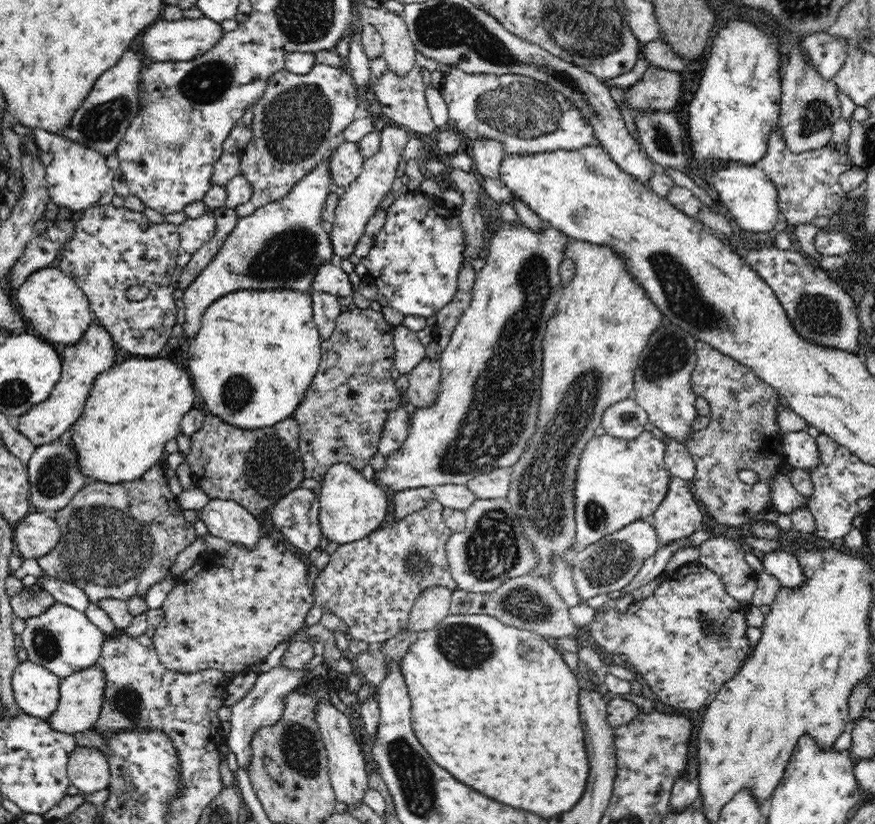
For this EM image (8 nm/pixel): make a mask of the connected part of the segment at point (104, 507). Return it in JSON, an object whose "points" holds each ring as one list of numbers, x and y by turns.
{"points":[[156,464,136,480,117,483,89,480,67,508,53,514,61,536,56,548,37,560,44,574,82,588,97,605,106,598,126,600,133,594,144,597,150,586,162,582,178,554,197,538,193,524,184,519,184,510,168,488,164,470,163,464]]}

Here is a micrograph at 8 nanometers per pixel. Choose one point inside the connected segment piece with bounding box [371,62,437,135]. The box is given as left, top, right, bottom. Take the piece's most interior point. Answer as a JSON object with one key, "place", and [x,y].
{"place":[402,98]}

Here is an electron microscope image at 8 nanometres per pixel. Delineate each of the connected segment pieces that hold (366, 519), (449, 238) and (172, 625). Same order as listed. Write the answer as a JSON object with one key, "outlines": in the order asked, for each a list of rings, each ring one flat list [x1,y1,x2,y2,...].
{"outlines":[[[348,463,333,464,321,480,319,525,322,534,339,544,363,539,374,532,388,516,386,491,372,484]],[[396,191,389,207,385,210,384,226,372,237,370,252,361,258,368,270,368,278,378,289,378,293,388,299,388,305,405,316,418,315,428,318,444,308,457,292,457,275,462,268,464,256,464,232,459,212,446,206,440,198]],[[264,533,258,546,254,550,248,550,241,546,231,544,228,554,218,554,216,559,211,563,195,563,193,567,184,571,180,576,180,583,174,586,174,590,168,593,162,609,164,609,164,618,158,625,152,636,154,646,160,661,168,669,172,669,176,672,198,672,204,669,216,669,222,672,232,672,234,674,253,670,261,660,264,660,273,648,276,648,291,632,298,630,302,624,304,617,307,615,309,608,313,605,313,590,310,588,310,582,308,582,308,562,304,561,301,554,296,555,292,550,288,550,284,546,282,541,277,539,270,539,268,535]]]}

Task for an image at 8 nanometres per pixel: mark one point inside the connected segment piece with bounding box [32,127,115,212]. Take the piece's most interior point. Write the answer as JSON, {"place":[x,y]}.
{"place":[77,178]}

